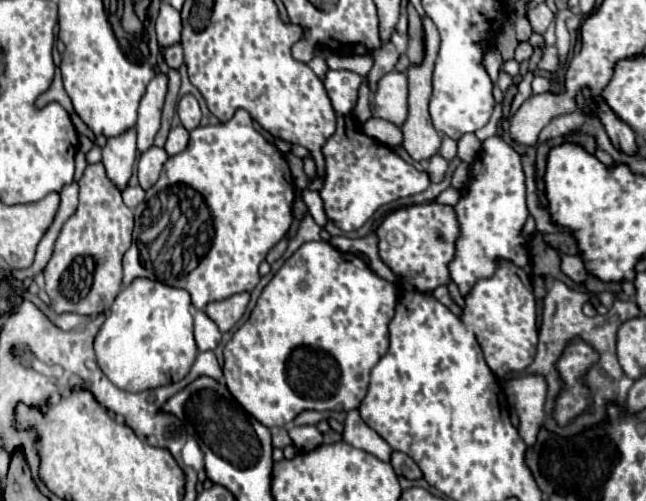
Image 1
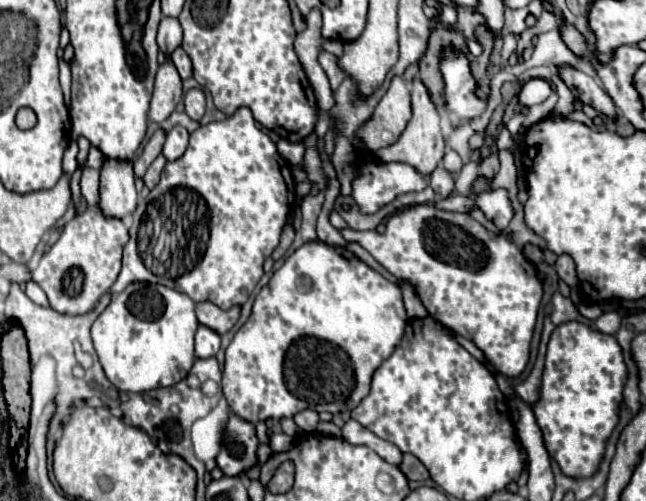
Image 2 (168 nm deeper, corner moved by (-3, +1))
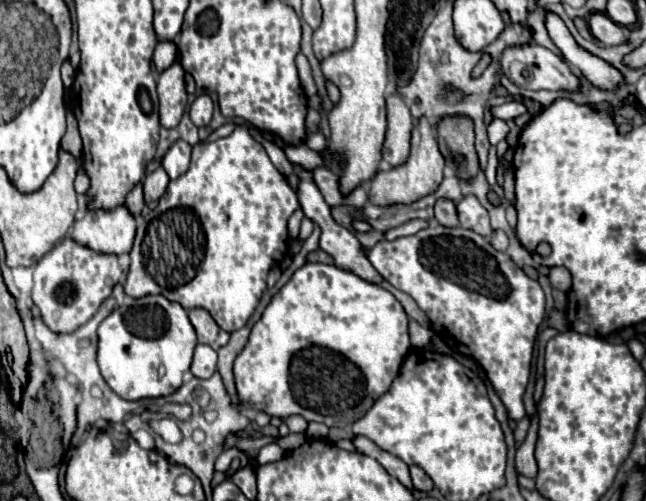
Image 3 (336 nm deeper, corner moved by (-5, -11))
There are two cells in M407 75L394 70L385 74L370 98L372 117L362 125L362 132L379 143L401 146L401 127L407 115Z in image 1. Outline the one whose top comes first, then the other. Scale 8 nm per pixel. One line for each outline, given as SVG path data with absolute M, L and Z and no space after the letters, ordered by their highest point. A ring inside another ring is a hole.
M394 70L385 74L378 83L378 88L370 98L372 117L390 121L401 128L407 115L407 75Z
M371 117L365 121L361 130L365 135L379 141L379 143L388 144L389 147L401 146L401 128L392 125L390 121Z

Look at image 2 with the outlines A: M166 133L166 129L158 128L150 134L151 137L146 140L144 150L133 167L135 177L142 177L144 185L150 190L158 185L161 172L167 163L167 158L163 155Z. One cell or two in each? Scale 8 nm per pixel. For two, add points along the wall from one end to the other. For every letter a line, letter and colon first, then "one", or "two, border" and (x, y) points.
A: two, border (162, 153), (145, 169), (143, 177)

